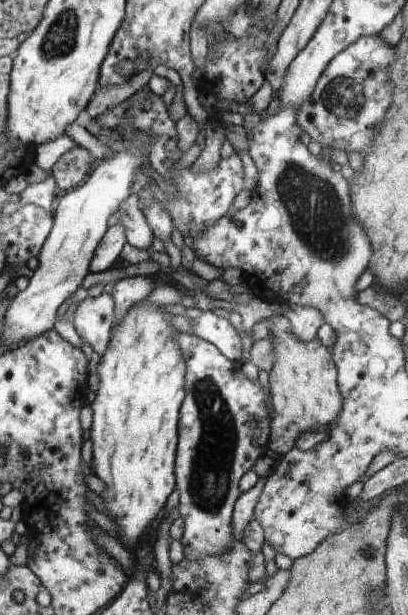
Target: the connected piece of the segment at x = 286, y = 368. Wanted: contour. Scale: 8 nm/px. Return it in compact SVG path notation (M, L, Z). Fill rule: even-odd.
M273 315L268 319L270 333L275 335L275 365L270 372L270 397L272 409L275 412L275 417L271 423L271 435L267 448L277 454L285 455L295 447L295 440L302 433L314 431L319 425L326 425L328 428L331 423L339 417L343 409L343 399L337 387L337 367L333 363L333 355L330 349L327 349L321 339L315 341L299 341L293 331L291 331L291 321L283 315Z

